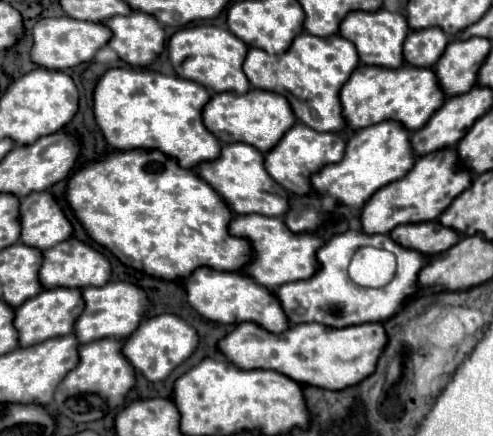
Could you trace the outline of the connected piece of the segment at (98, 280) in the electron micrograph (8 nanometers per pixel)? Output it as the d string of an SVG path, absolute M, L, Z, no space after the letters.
M68 238L64 242L60 242L58 246L46 250L42 254L42 266L38 272L40 284L42 288L50 290L50 288L86 288L86 286L102 286L108 282L110 276L110 262L92 246L76 240L76 238Z

